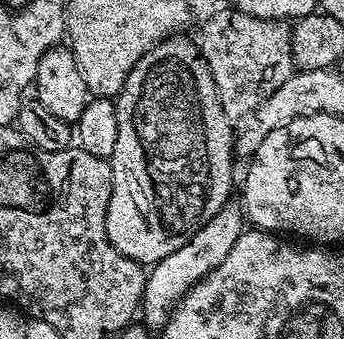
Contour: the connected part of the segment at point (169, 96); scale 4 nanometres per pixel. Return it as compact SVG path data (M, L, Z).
M179 33L162 43L157 43L148 53L144 53L144 57L140 57L140 61L136 61L136 65L128 73L121 91L116 96L118 132L116 149L109 158L112 169L112 197L106 214L106 232L116 250L124 253L124 257L143 265L159 263L164 257L168 257L168 253L176 253L184 245L188 245L188 241L192 241L192 237L196 237L196 233L200 233L200 229L204 229L204 225L208 225L208 221L212 221L212 217L216 217L222 206L232 199L230 190L234 187L234 163L236 164L234 153L236 135L233 130L230 132L232 120L227 117L220 105L216 81L212 81L212 73L204 61L199 44L195 40L193 43L192 40L185 39L186 37L185 34Z

